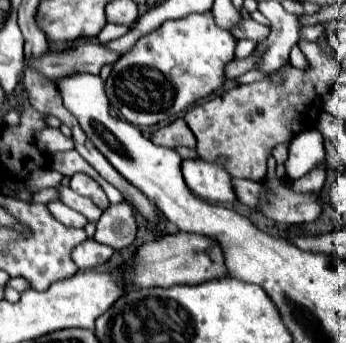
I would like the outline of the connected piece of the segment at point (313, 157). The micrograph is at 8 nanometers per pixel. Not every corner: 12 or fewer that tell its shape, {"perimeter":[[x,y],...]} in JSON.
{"perimeter":[[316,129],[292,141],[286,175],[304,177],[326,157]]}

